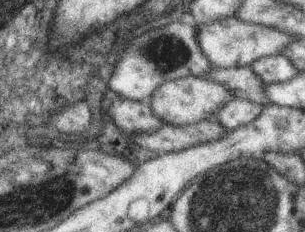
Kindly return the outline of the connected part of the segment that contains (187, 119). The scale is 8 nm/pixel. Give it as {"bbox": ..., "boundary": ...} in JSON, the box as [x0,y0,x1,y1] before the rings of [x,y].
{"bbox":[150,77,235,127],"boundary":[[[185,77],[165,82],[150,96],[152,112],[163,124],[176,127],[197,126],[204,120],[216,119],[218,109],[235,98],[232,90],[222,82],[203,77]]]}

